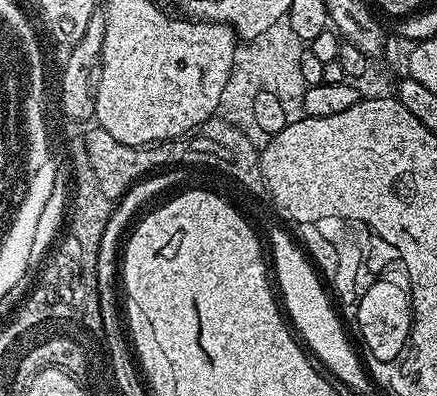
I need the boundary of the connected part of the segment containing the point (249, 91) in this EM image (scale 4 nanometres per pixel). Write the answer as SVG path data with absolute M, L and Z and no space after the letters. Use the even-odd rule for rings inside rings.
M283 19L272 23L272 27L264 31L264 35L249 38L245 44L247 45L243 49L241 46L234 50L234 62L228 75L228 83L224 83L224 91L220 91L220 117L239 127L253 122L252 107L256 103L256 95L263 92L276 95L276 99L280 99L287 122L301 121L304 116L302 96L308 88L304 83L304 75L300 75L300 55L304 51L304 42Z

